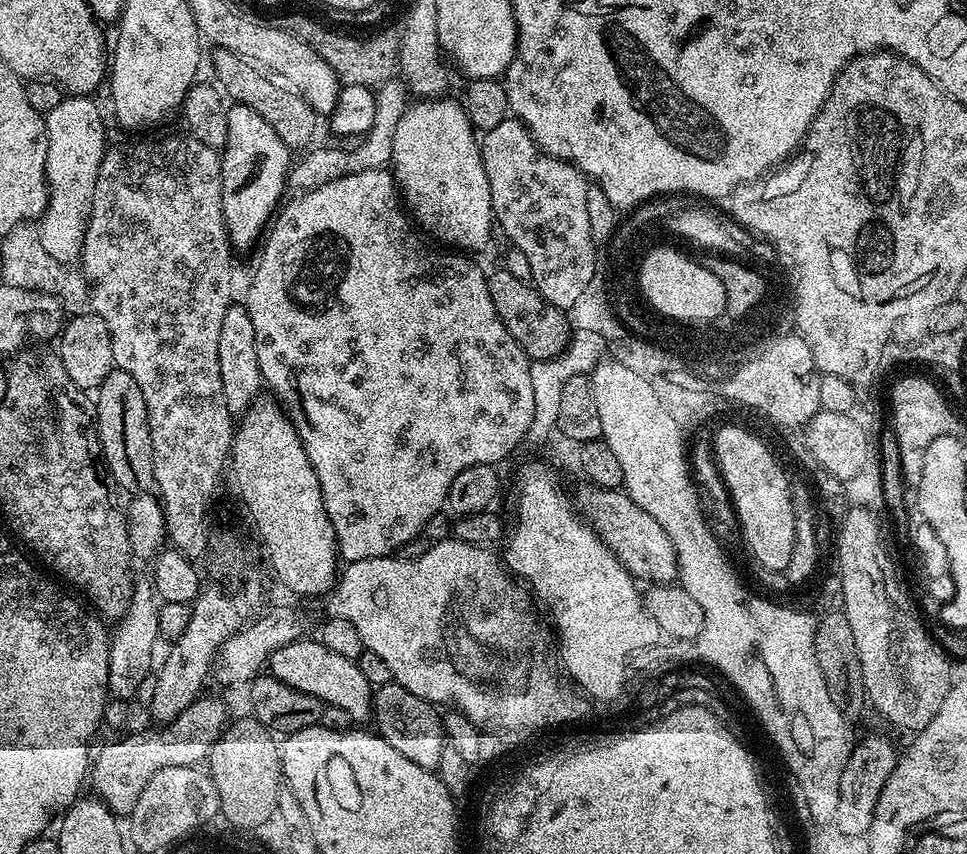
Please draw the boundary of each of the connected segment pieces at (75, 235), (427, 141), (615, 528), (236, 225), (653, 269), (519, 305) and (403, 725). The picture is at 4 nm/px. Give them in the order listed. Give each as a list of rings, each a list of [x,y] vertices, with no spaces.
[[[68,94],[44,116],[48,135],[44,175],[48,180],[48,205],[38,221],[37,234],[39,242],[53,246],[50,256],[63,266],[70,266],[75,260],[77,263],[84,251],[84,235],[92,213],[94,182],[106,151],[104,120],[94,101],[92,96]]]
[[[428,98],[416,102],[420,104],[413,103],[404,112],[394,132],[390,168],[411,217],[427,235],[432,234],[447,247],[476,252],[489,245],[494,231],[490,186],[484,170],[481,145],[476,138],[474,141],[476,132],[465,107],[446,99]]]
[[[585,486],[574,492],[574,500],[578,505],[578,511],[585,520],[591,524],[593,530],[600,536],[608,549],[622,562],[622,566],[637,581],[649,580],[652,586],[668,586],[677,579],[676,551],[674,542],[646,514],[646,510],[636,506],[627,492],[617,489],[602,489],[595,486]]]
[[[233,103],[227,111],[226,140],[220,152],[222,214],[228,231],[228,243],[240,253],[251,250],[252,239],[256,236],[255,230],[244,224],[254,223],[259,212],[262,219],[271,221],[281,203],[280,195],[290,176],[290,148],[269,122],[262,118],[262,114],[256,113],[249,106]]]
[[[654,246],[649,247],[644,256],[647,264],[644,264],[643,268],[643,292],[648,292],[656,308],[664,308],[664,313],[672,316],[716,316],[725,312],[726,293],[722,283],[710,270],[703,268],[699,259],[691,260],[690,257],[683,256],[682,253],[675,252],[672,248],[654,248]]]
[[[503,270],[493,271],[488,276],[488,289],[490,302],[494,302],[494,310],[502,326],[506,326],[510,338],[518,342],[529,361],[549,360],[566,351],[574,331],[569,324],[567,311],[551,305],[532,284],[518,282],[514,274]]]
[[[395,682],[379,685],[372,694],[372,720],[375,731],[383,740],[390,742],[390,746],[394,746],[398,754],[410,758],[410,762],[418,766],[433,770],[438,768],[442,750],[446,745],[444,724],[436,712],[439,712],[437,705],[418,698],[418,694],[410,694],[406,686]]]

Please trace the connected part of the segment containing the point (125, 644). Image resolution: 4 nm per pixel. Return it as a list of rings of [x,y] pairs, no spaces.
[[[144,578],[144,580],[137,579],[135,581],[132,600],[115,628],[110,636],[108,650],[108,690],[117,701],[125,702],[124,700],[130,699],[144,683],[144,687],[149,683],[150,673],[154,668],[152,651],[155,650],[156,644],[158,645],[160,640],[158,604],[154,599],[151,579]]]

